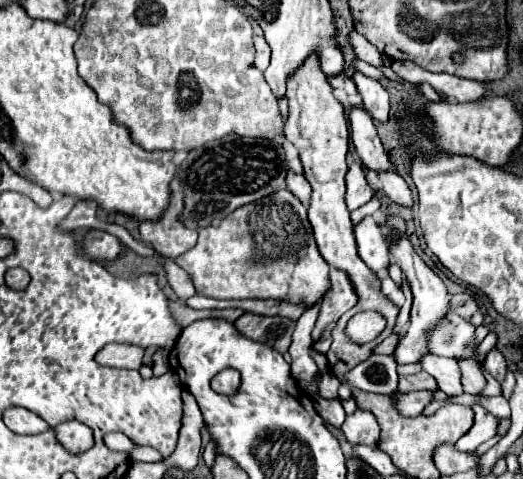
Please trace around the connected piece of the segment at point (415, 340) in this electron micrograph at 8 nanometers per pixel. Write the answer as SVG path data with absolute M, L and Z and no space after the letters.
M397 239L397 243L391 243L391 253L393 257L397 259L405 279L409 281L411 285L411 291L413 291L413 307L411 307L411 325L409 325L409 331L407 335L401 339L397 351L395 351L395 357L397 364L405 365L411 363L417 363L423 355L429 353L429 347L427 347L427 341L429 341L429 333L431 329L435 329L445 317L447 317L447 311L449 311L449 293L447 293L447 287L445 283L441 281L441 277L437 273L433 273L425 263L423 259L415 253L415 249L411 247L409 239Z

